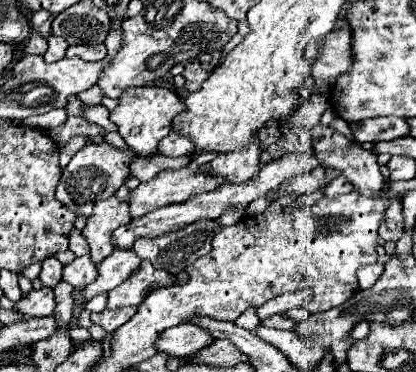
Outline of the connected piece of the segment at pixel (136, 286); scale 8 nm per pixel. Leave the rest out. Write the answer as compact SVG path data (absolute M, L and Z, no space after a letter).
M143 260L141 272L135 272L125 284L119 284L117 288L109 290L109 308L117 306L139 306L143 298L151 292L153 286L171 286L175 284L177 278L169 272L157 270L153 264Z

